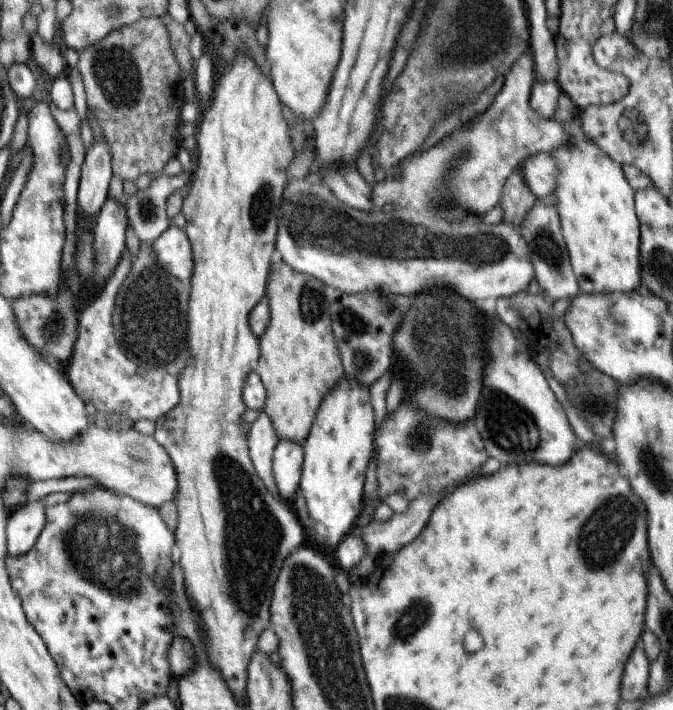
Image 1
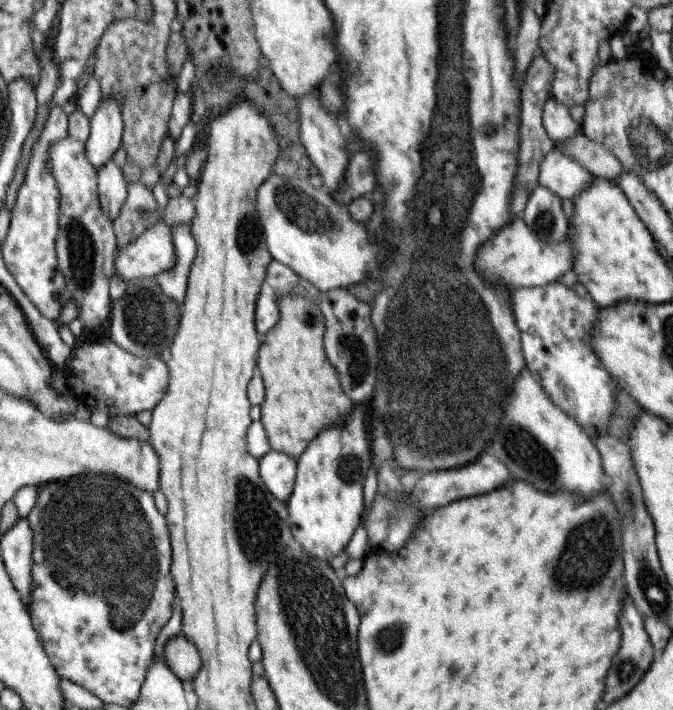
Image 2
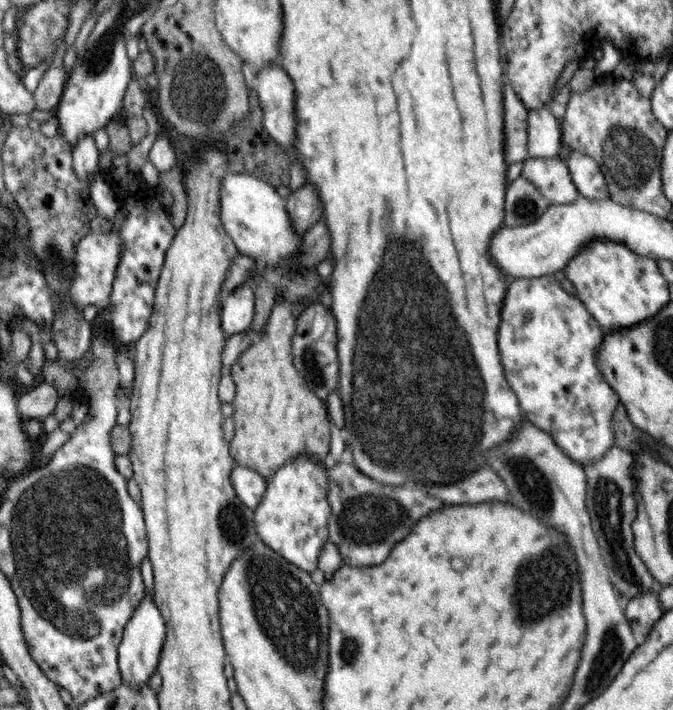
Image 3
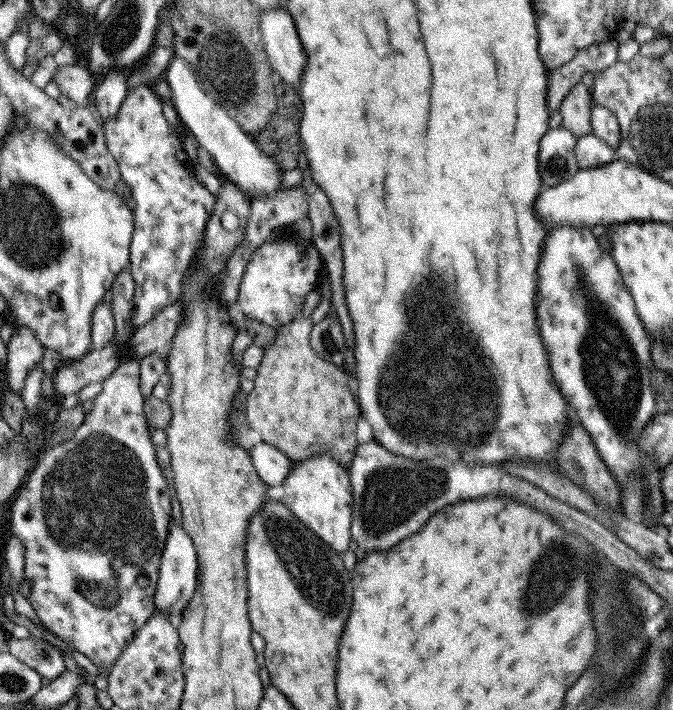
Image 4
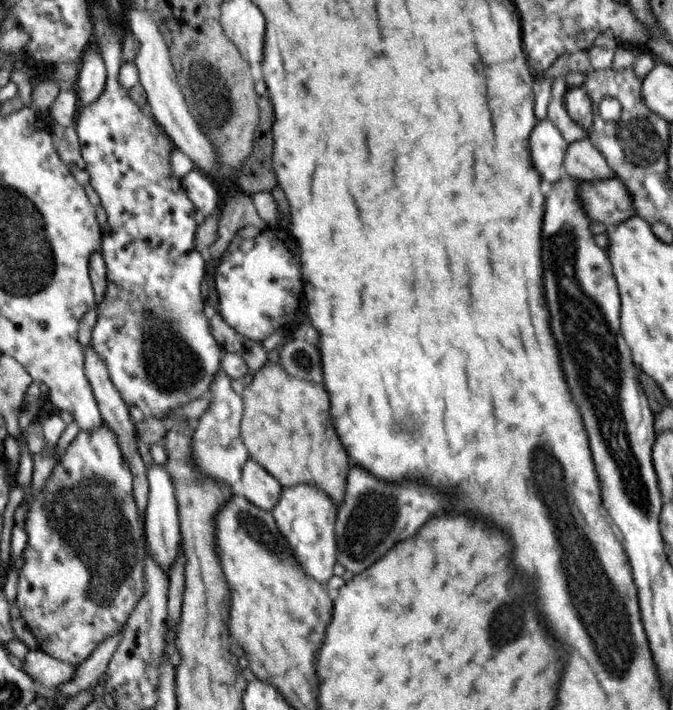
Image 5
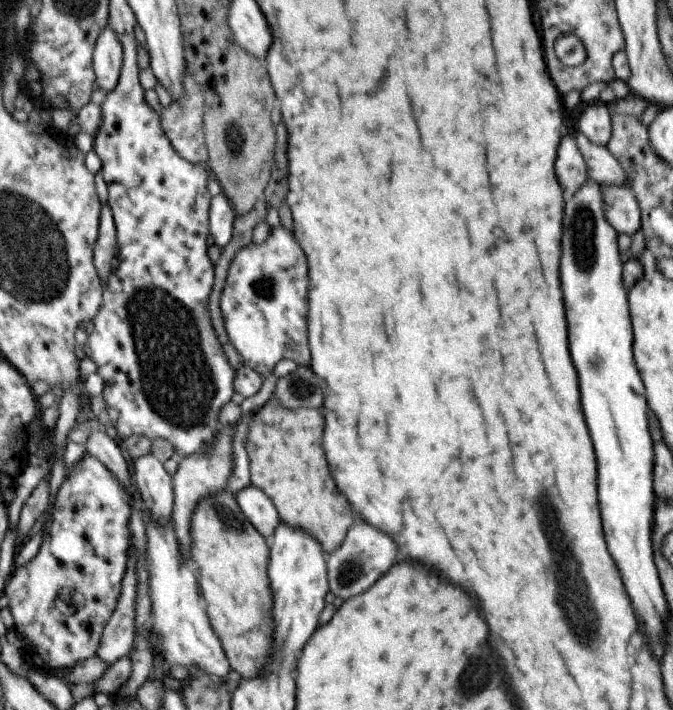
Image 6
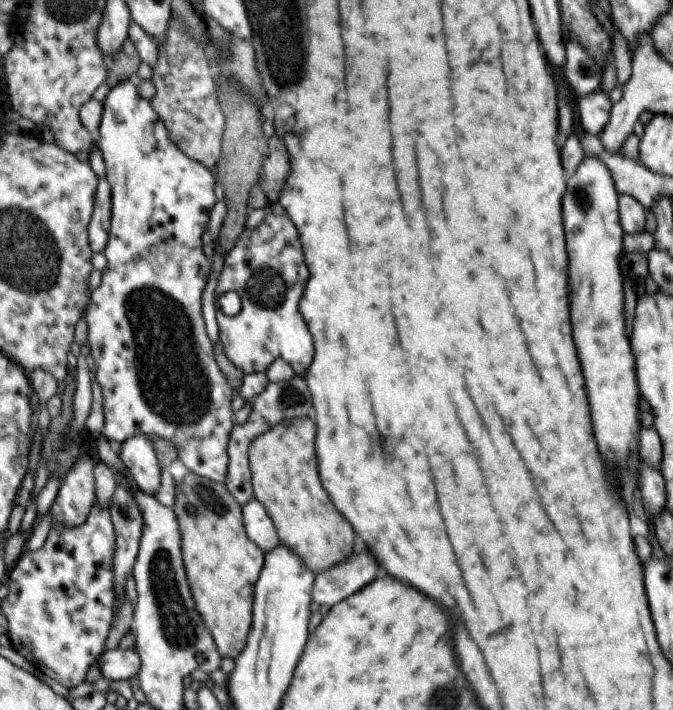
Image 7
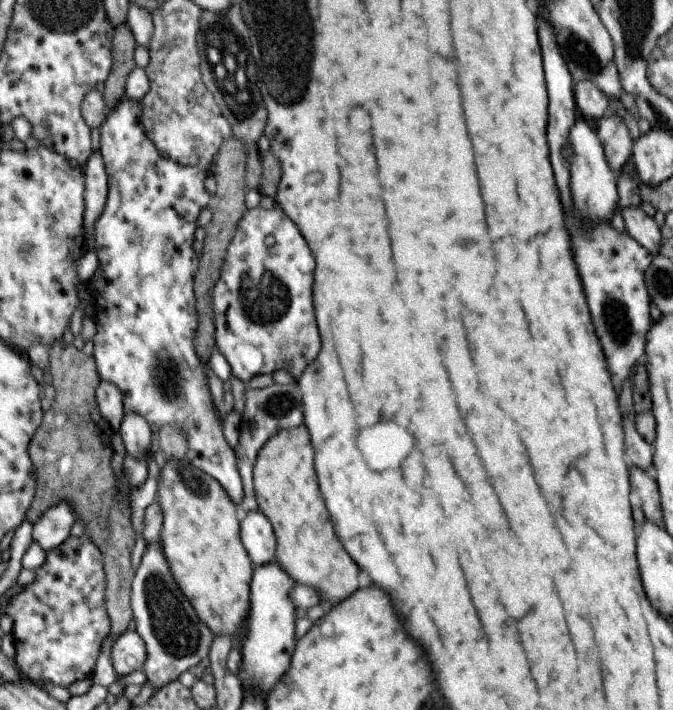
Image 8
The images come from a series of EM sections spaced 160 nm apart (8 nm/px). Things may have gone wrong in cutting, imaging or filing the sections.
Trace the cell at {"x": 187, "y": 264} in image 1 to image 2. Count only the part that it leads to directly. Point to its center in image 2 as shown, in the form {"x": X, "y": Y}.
{"x": 152, "y": 252}

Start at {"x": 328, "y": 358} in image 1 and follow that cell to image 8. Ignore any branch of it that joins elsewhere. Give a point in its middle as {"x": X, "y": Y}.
{"x": 285, "y": 486}

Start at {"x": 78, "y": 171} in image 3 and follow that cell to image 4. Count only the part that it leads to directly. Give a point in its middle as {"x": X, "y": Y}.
{"x": 111, "y": 89}

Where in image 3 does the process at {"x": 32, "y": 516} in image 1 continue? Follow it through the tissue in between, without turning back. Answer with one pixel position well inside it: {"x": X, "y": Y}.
{"x": 1, "y": 611}

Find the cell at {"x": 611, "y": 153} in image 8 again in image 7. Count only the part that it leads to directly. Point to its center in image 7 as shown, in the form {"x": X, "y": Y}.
{"x": 654, "y": 85}

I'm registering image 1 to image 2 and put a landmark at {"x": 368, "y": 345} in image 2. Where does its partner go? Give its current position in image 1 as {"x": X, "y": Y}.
{"x": 368, "y": 345}

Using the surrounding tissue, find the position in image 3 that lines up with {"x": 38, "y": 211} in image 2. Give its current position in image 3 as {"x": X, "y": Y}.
{"x": 13, "y": 216}

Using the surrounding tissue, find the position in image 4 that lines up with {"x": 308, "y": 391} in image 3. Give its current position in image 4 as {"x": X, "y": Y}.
{"x": 337, "y": 359}

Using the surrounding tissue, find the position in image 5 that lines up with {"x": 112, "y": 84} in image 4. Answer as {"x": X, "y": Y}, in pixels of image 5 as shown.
{"x": 92, "y": 99}

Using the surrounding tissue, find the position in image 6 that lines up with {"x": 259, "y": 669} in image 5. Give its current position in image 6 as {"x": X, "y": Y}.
{"x": 254, "y": 686}

